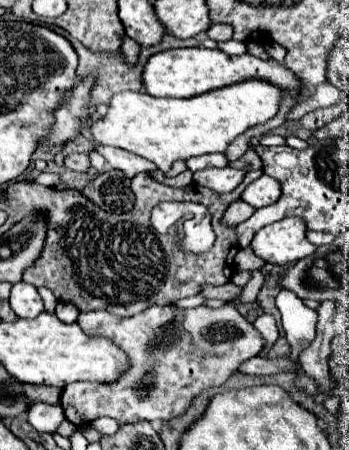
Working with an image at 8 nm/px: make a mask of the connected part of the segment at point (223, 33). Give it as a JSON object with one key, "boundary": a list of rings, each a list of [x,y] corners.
{"boundary":[[[213,24],[209,30],[207,30],[207,36],[215,42],[225,42],[225,40],[231,40],[233,32],[229,26],[219,26],[219,24]]]}

